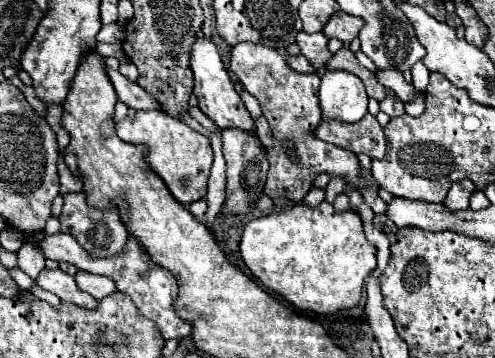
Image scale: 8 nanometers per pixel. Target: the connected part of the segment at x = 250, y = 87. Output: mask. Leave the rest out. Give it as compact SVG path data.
M237 43L231 51L231 71L243 83L243 87L259 101L265 119L271 125L275 141L291 141L295 147L295 157L291 159L285 151L283 143L275 143L269 149L269 175L265 183L265 193L275 197L287 197L291 201L301 201L307 191L313 187L313 181L321 173L329 175L345 175L349 185L355 189L365 187L367 183L359 177L359 159L355 153L341 149L337 145L329 145L321 141L315 131L321 123L321 109L317 99L319 75L303 75L289 67L287 51L271 49L255 43Z

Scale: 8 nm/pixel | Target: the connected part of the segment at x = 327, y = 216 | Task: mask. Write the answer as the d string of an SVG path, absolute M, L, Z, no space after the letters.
M323 201L319 207L297 203L279 213L271 213L249 221L243 229L239 251L249 271L265 287L279 293L285 301L289 301L297 309L307 309L315 313L333 313L341 309L351 309L359 303L363 281L375 269L377 249L365 239L361 219L355 211L337 213L331 203Z

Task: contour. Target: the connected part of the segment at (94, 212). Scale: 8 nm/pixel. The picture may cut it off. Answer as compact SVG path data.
M67 193L67 195L63 195L63 199L65 199L65 205L63 205L63 213L59 217L61 231L73 235L83 245L83 249L87 249L89 253L95 253L99 257L109 257L109 255L121 253L125 239L127 239L127 227L121 221L119 211L115 207L109 207L109 209L91 207L87 203L85 193Z

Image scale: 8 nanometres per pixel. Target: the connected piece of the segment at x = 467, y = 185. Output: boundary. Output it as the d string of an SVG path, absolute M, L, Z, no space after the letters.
M461 179L461 181L455 181L445 197L445 207L449 211L459 211L459 209L469 209L469 199L471 195L475 193L475 185L473 181L467 181L467 179Z

